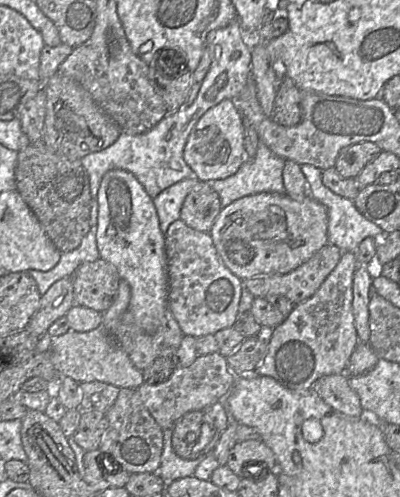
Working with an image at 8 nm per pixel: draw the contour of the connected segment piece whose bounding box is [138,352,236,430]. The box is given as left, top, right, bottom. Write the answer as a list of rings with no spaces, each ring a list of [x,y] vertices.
[[[218,352],[199,355],[188,367],[175,368],[170,377],[158,384],[144,382],[139,388],[141,400],[162,430],[172,429],[177,420],[192,411],[201,411],[208,405],[222,401],[232,390],[236,376],[230,371],[226,358]]]

